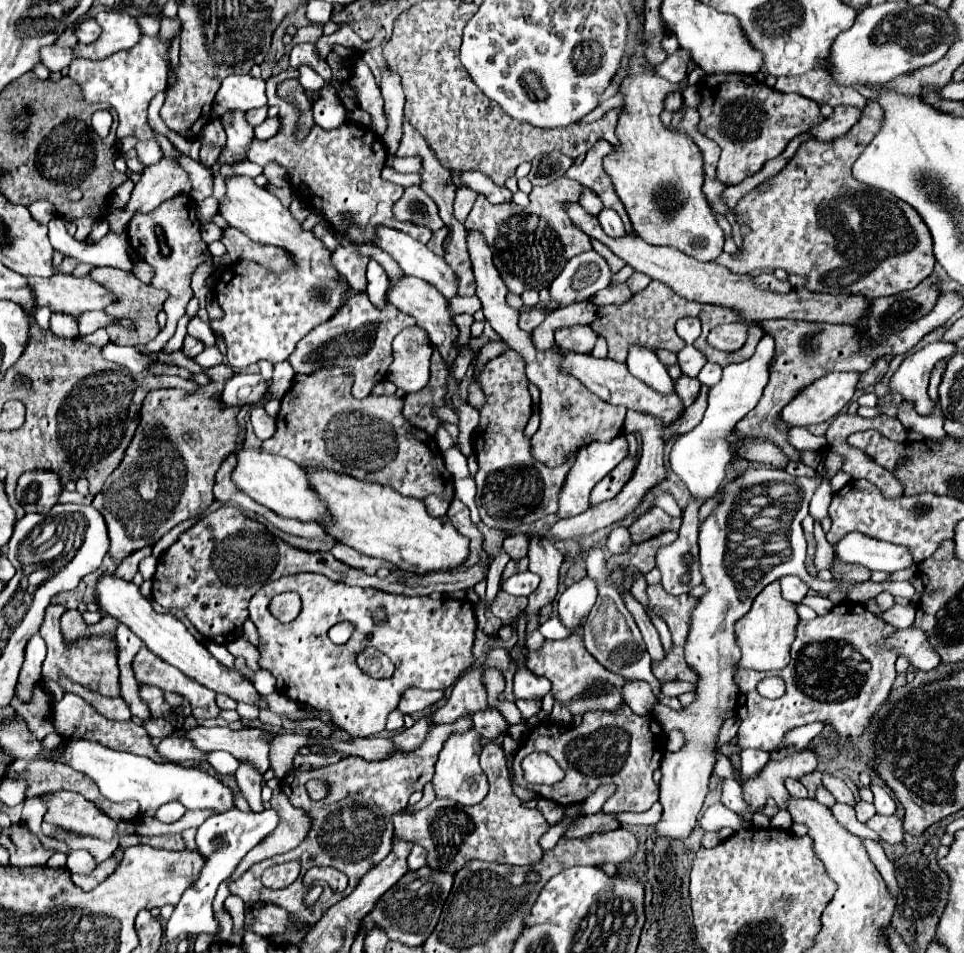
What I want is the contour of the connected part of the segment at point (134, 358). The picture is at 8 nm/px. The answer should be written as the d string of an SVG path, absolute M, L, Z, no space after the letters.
M107 343L103 349L101 349L101 355L107 359L107 361L113 361L121 367L127 367L131 373L139 373L139 371L145 371L147 363L151 363L153 359L157 361L155 355L149 355L149 353L139 353L139 347L121 347L121 345L115 345L115 343Z

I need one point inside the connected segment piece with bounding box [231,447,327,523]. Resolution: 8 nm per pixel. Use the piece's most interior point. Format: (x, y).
(273, 481)

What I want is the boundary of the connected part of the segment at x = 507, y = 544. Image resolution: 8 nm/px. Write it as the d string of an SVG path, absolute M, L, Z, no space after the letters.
M513 535L511 539L503 541L503 547L505 547L505 551L509 553L509 557L513 561L519 561L519 559L523 559L527 555L529 543L527 543L527 539L523 539L523 535Z

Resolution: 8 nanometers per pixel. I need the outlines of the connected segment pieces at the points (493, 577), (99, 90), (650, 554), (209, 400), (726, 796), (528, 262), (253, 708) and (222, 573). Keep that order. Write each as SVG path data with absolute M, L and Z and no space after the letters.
M501 549L499 557L491 561L491 567L489 567L489 575L487 575L487 591L485 591L485 603L493 603L495 595L499 593L499 581L501 581L501 573L503 573L503 567L507 563L507 553Z
M143 35L141 41L129 49L129 51L121 51L119 55L111 55L103 61L91 61L91 59L75 59L75 63L69 65L69 77L79 85L83 101L87 105L95 105L95 103L109 103L119 117L119 127L117 127L117 137L135 137L137 141L157 141L163 155L175 159L189 175L189 181L193 185L195 191L195 199L201 201L205 197L211 195L211 187L213 187L213 175L209 169L201 167L197 161L193 161L191 157L183 155L165 135L153 131L147 123L147 107L149 101L159 93L167 89L167 65L169 65L169 57L167 57L167 49L169 43L163 43L159 37L147 37Z
M667 531L663 535L657 535L655 539L641 543L641 545L631 545L631 567L635 567L641 573L647 573L655 567L655 555L661 547L669 545L671 541L677 539L677 533Z
M225 363L203 369L203 373L209 377L207 385L199 385L197 391L191 395L165 395L161 397L155 393L151 395L153 407L141 409L141 419L139 427L135 431L135 437L131 445L125 451L123 461L119 467L111 473L111 477L105 481L105 487L97 495L79 495L61 491L59 503L85 503L95 507L107 523L107 533L111 539L111 549L109 555L117 559L117 563L123 561L123 557L131 555L137 549L143 549L147 545L155 545L167 531L171 531L177 523L187 521L191 517L203 515L205 509L215 501L213 499L213 483L215 483L215 473L221 467L221 463L235 453L239 447L245 443L245 427L239 427L237 415L241 407L229 407L221 401L221 391L225 383L235 375L233 369Z
M721 779L721 789L723 789L721 803L735 813L745 813L745 817L751 821L751 813L747 811L747 805L741 797L741 785L735 779Z
M559 177L549 185L533 187L529 193L531 203L527 207L519 207L515 203L493 205L483 195L477 195L465 221L465 229L477 229L485 235L493 251L495 267L511 293L521 295L527 289L541 291L543 287L549 287L571 257L593 249L591 239L571 223L561 207L563 201L577 201L581 189L583 187L577 181Z
M237 703L237 713L239 713L243 719L257 719L259 707L257 707L257 705L251 705L251 703Z
M221 507L203 519L199 519L193 527L179 535L179 539L159 557L157 571L153 575L153 599L171 609L179 607L185 611L195 629L213 643L227 645L243 635L243 623L249 619L249 599L263 587L267 579L279 579L295 573L323 573L331 581L343 581L345 585L373 587L387 593L401 595L431 595L431 593L453 593L459 589L473 587L479 579L487 575L487 565L473 565L469 569L455 571L439 571L429 575L407 573L405 577L389 575L385 579L371 577L363 571L355 571L345 563L337 561L331 553L307 553L295 547L285 545L275 539L261 523L251 521L241 515L235 507Z

